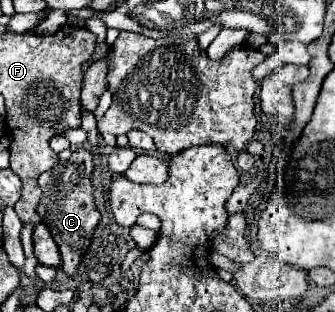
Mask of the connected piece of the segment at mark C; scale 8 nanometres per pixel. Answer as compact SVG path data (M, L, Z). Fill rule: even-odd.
M77 148L69 160L61 160L51 170L43 172L39 176L39 186L43 190L41 204L37 206L37 212L41 214L43 222L51 230L61 258L63 258L63 270L67 276L75 276L85 252L89 250L93 242L95 228L101 222L101 212L95 204L95 186L93 186L93 172L95 172L95 156L87 148Z

